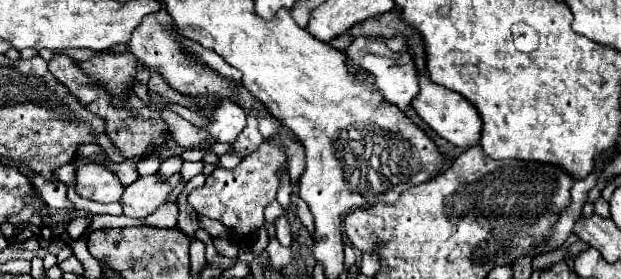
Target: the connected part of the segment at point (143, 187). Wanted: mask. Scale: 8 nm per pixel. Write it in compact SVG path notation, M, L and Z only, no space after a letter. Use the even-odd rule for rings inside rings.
M159 172L151 176L139 176L131 186L125 188L121 198L123 214L131 218L145 218L153 214L159 204L167 202L169 194L179 186L179 182L181 172L169 176L167 180L163 180Z

